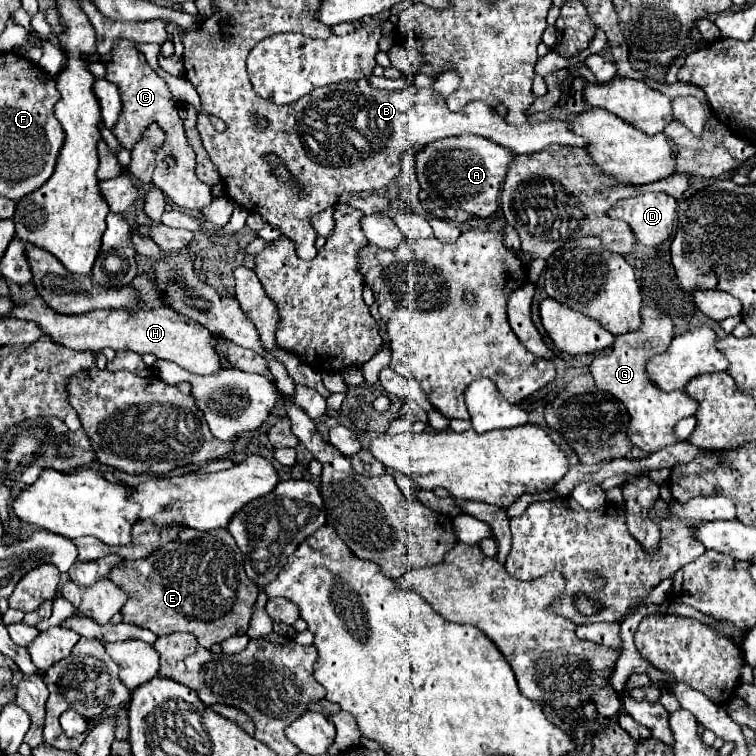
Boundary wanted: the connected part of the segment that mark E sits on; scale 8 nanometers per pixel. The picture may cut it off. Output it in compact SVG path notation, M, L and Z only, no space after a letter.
M189 528L159 552L115 566L109 578L129 596L121 608L123 622L149 628L157 636L189 632L203 648L245 634L259 596L259 588L247 578L241 552L227 528L207 532Z

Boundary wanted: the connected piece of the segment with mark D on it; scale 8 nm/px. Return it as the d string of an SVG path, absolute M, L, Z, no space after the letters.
M643 192L639 196L619 200L609 210L609 216L627 222L639 244L657 246L673 232L677 200L665 192Z

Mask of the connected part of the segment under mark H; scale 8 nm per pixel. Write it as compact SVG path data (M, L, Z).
M37 296L23 306L15 306L11 316L37 322L41 330L53 336L57 344L63 344L73 350L99 352L103 348L113 348L113 350L133 350L137 354L155 354L159 360L175 362L193 374L215 374L225 366L221 360L221 354L217 352L213 334L205 326L175 312L169 306L155 308L155 310L133 310L133 312L99 310L99 312L89 312L79 316L67 316L67 314L55 312L45 304L43 298Z

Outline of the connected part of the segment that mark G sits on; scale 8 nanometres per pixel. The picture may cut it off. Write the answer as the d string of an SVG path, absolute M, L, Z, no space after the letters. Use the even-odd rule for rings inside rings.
M641 308L641 328L637 332L627 332L621 336L615 336L613 348L607 354L597 354L591 362L591 374L595 378L595 384L607 392L611 392L615 398L619 398L629 416L629 440L641 448L643 452L657 452L669 444L675 444L677 438L673 434L673 426L681 418L689 418L697 412L699 404L685 394L685 390L677 392L663 392L657 388L645 370L645 364L651 356L661 354L669 348L673 340L673 322L667 314L653 310L653 308Z

